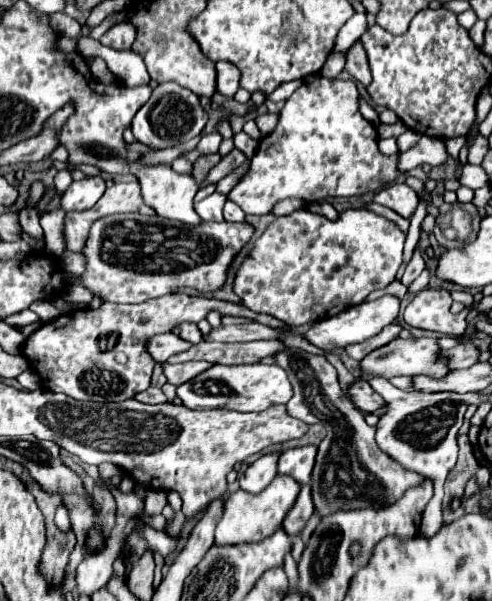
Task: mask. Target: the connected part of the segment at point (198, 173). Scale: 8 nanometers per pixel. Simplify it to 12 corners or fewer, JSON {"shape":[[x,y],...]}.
{"shape":[[206,154],[194,162],[192,178],[200,184],[220,154]]}

